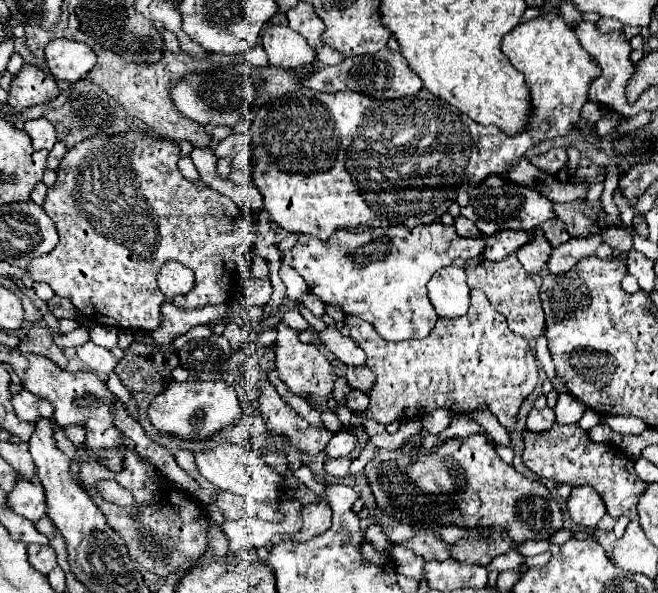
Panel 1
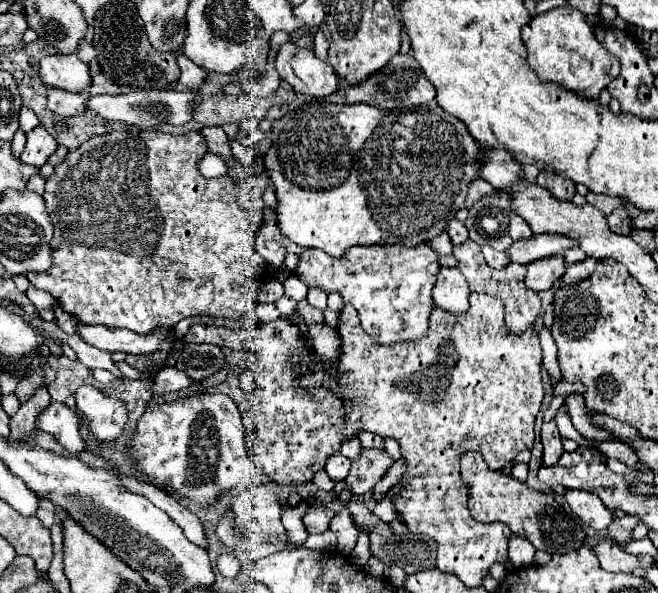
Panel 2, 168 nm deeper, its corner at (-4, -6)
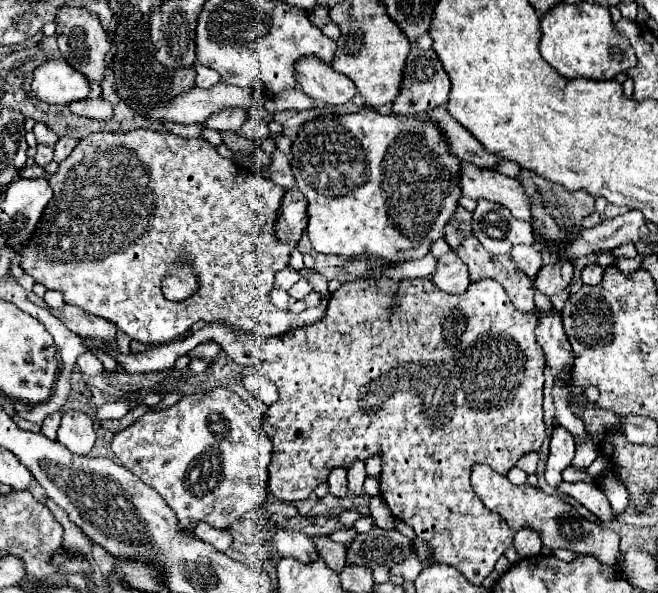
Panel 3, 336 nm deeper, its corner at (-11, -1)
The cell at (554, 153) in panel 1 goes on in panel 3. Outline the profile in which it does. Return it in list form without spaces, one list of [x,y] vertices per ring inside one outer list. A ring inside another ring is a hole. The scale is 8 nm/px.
[[[522,170],[520,178],[518,178],[526,190],[526,194],[532,200],[532,216],[534,216],[534,230],[536,236],[546,240],[546,242],[570,242],[574,240],[574,236],[580,230],[580,220],[588,214],[592,214],[594,210],[594,198],[588,196],[588,192],[576,190],[570,192],[566,188],[562,188],[560,184],[552,184],[550,180],[544,180],[542,176],[538,176],[532,170]]]

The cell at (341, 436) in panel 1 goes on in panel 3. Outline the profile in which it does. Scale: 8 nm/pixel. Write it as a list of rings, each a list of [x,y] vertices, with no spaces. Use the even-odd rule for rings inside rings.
[[[338,466],[330,472],[330,476],[328,476],[330,494],[334,494],[334,496],[344,496],[346,494],[346,490],[348,490],[348,478],[346,476],[348,476],[348,470],[342,468],[342,466]]]

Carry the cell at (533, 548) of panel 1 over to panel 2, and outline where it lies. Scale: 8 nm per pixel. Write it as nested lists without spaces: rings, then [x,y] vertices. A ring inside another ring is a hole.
[[[511,535],[509,539],[509,559],[515,567],[523,565],[523,563],[531,563],[533,561],[533,555],[535,555],[535,547],[525,539],[525,537],[517,537],[517,535]]]

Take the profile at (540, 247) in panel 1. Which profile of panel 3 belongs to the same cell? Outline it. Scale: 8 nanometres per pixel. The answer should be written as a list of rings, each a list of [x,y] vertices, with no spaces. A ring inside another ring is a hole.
[[[558,260],[554,264],[546,264],[540,268],[540,276],[536,276],[536,290],[546,294],[546,296],[554,296],[558,292],[562,292],[574,276],[574,264],[570,260]]]

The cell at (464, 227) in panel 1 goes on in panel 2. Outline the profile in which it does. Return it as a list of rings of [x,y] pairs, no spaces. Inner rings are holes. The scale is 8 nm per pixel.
[[[457,219],[449,221],[449,225],[447,225],[447,233],[449,233],[449,237],[451,237],[451,243],[453,243],[453,245],[461,245],[461,243],[465,243],[465,241],[469,239],[469,233],[467,233],[465,225],[463,225],[463,223],[459,223]]]

